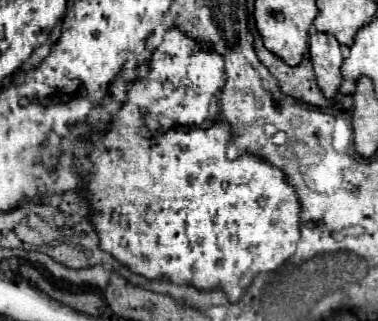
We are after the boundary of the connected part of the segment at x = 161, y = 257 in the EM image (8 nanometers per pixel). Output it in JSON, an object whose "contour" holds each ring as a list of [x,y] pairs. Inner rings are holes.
{"contour":[[[174,22],[166,34],[164,34],[164,40],[162,40],[164,48],[160,48],[160,45],[153,52],[149,60],[162,60],[164,58],[164,72],[160,74],[160,80],[156,82],[156,92],[154,92],[154,86],[150,86],[148,92],[142,90],[144,94],[144,100],[136,102],[136,100],[130,100],[126,102],[118,114],[114,116],[112,120],[112,126],[110,130],[106,132],[86,132],[82,136],[78,136],[78,142],[90,142],[90,148],[86,150],[86,160],[92,162],[92,168],[90,172],[84,172],[80,166],[74,164],[74,174],[78,176],[84,176],[86,178],[86,188],[88,188],[88,200],[92,200],[92,226],[96,228],[96,234],[98,234],[98,246],[100,250],[108,252],[110,256],[114,256],[122,266],[126,266],[130,272],[134,274],[140,274],[148,280],[160,280],[160,276],[164,276],[166,280],[172,280],[174,284],[180,284],[180,286],[194,286],[196,290],[200,292],[208,292],[208,290],[222,290],[226,296],[228,296],[228,302],[236,304],[244,294],[246,290],[250,288],[252,280],[262,274],[262,272],[274,272],[278,270],[286,260],[292,258],[292,254],[296,252],[296,244],[300,240],[300,222],[302,222],[302,208],[300,208],[300,198],[296,196],[296,188],[294,184],[290,184],[288,176],[284,176],[284,170],[282,168],[276,168],[272,164],[268,164],[264,158],[256,156],[256,154],[250,154],[250,152],[244,152],[240,154],[236,160],[228,160],[226,158],[226,146],[230,142],[230,130],[228,134],[222,136],[222,132],[218,130],[216,136],[214,134],[204,134],[208,130],[192,130],[192,132],[186,132],[186,134],[180,134],[180,132],[174,132],[172,126],[176,124],[190,124],[190,126],[200,126],[202,122],[208,122],[208,112],[210,112],[210,102],[212,98],[218,94],[218,90],[226,84],[226,68],[224,68],[224,56],[220,56],[220,52],[216,52],[212,48],[212,44],[202,44],[198,40],[194,40],[192,36],[188,36],[178,22]],[[202,138],[216,138],[222,142],[202,142]]]}

